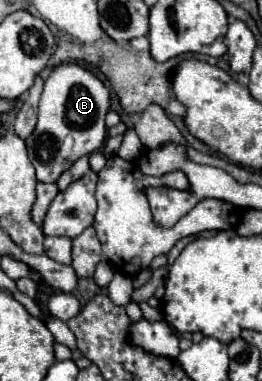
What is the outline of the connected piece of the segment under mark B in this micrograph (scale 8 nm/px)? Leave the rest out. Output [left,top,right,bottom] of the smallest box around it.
[26,63,110,183]

